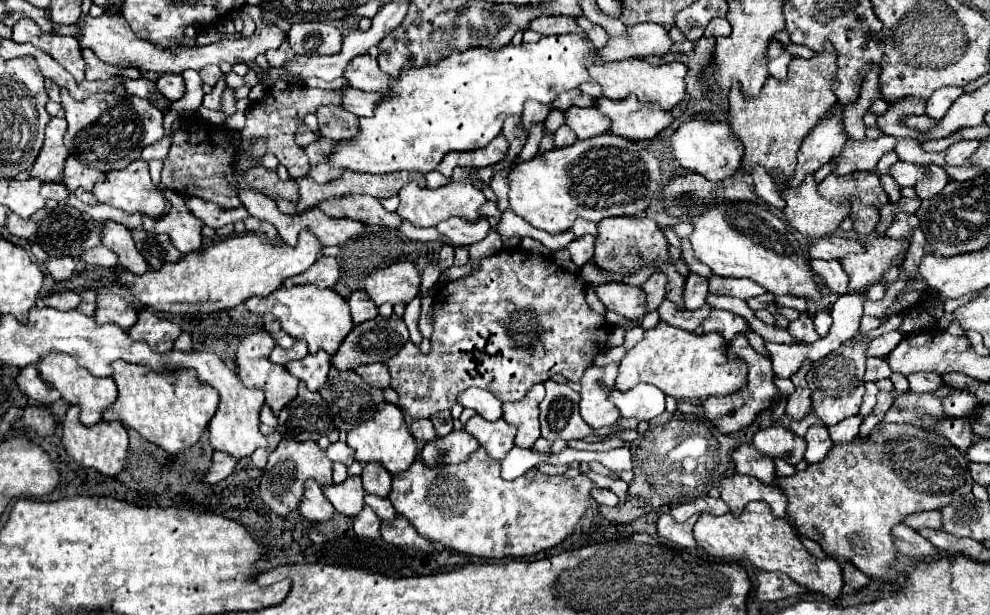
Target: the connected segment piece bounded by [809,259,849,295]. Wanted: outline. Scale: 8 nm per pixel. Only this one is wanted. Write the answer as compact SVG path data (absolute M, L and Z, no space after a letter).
M813 259L809 265L811 265L811 269L817 275L821 275L821 279L825 281L825 285L833 293L845 295L849 291L849 277L843 271L843 267L841 267L839 261L819 261L819 259Z

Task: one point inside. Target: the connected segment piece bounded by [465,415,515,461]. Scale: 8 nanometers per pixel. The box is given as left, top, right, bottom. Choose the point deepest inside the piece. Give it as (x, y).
(497, 437)

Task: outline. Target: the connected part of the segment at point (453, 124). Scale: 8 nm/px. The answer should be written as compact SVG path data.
M551 35L541 37L535 43L505 45L497 51L485 47L473 47L461 53L453 53L437 67L403 69L391 83L387 99L375 109L373 117L359 117L361 133L347 145L337 147L329 157L333 167L343 167L363 173L391 173L391 171L435 171L441 159L451 151L475 151L483 149L495 139L507 117L521 117L523 103L527 99L549 105L561 93L579 89L581 83L591 83L589 67L597 61L595 45L581 35Z

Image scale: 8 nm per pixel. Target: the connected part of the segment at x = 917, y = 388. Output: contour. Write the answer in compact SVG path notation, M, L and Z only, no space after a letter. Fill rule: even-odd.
M917 372L908 376L908 382L909 388L913 392L925 393L936 390L943 383L943 379L933 372Z

